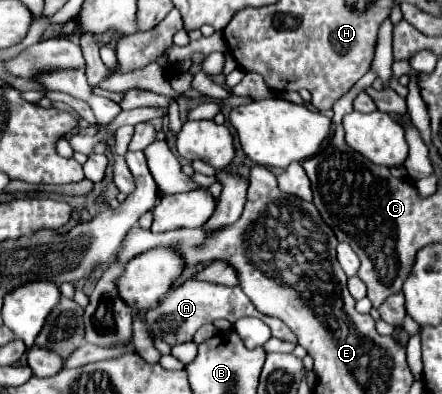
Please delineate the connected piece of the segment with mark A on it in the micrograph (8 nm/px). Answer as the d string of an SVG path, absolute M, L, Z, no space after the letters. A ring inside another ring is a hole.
M186 280L182 286L172 288L170 294L158 306L154 306L148 314L144 314L146 324L148 324L148 330L152 334L156 334L156 330L158 330L162 336L166 336L166 340L170 344L172 342L188 342L188 340L192 340L194 332L200 326L204 326L208 322L214 322L218 318L236 322L236 320L240 320L244 316L256 316L262 322L266 322L270 326L274 338L280 338L280 340L286 340L286 342L296 342L294 332L282 320L258 312L254 308L254 304L250 302L250 298L238 286L226 288L226 286L218 286L218 284L206 284L206 282L200 282L200 280Z

